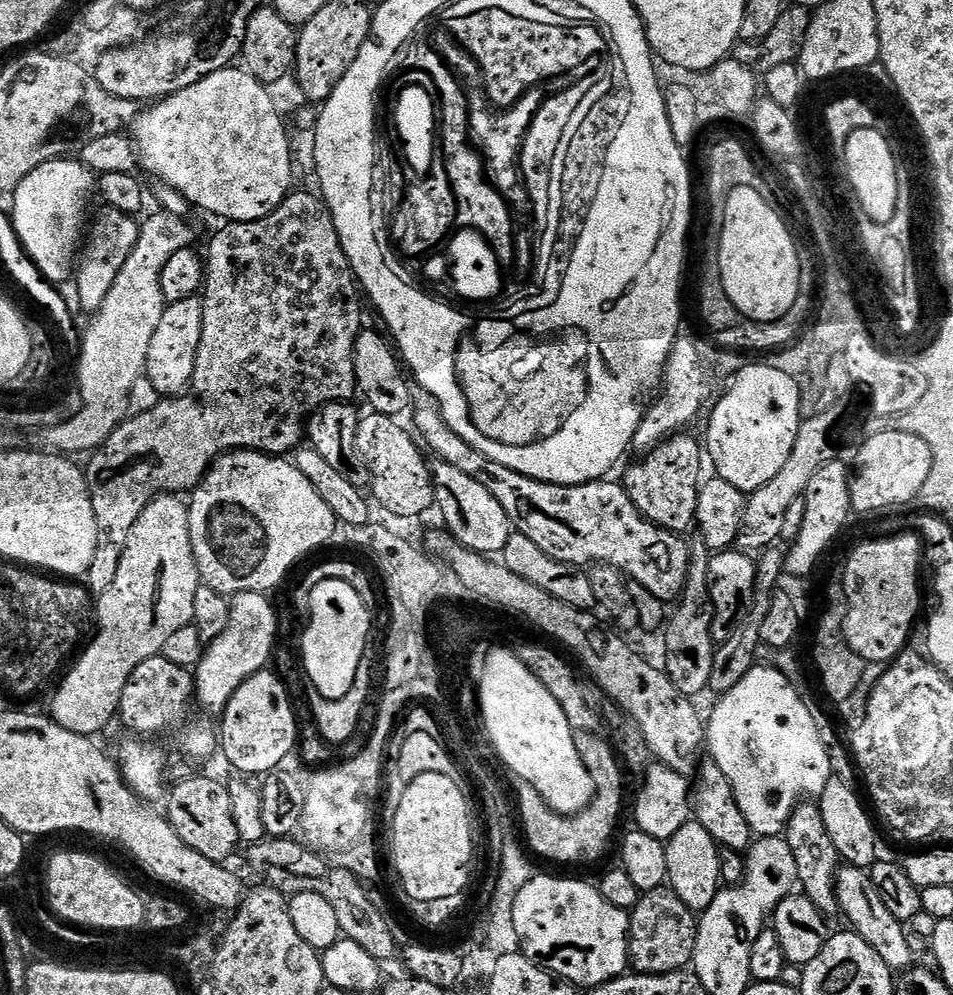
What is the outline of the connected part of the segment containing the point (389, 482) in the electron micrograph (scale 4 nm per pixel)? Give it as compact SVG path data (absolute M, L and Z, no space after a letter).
M368 414L355 425L356 437L350 444L356 447L368 476L372 479L372 492L376 500L392 516L420 516L427 510L433 499L430 478L424 474L424 468L418 458L417 441L407 436L390 416Z

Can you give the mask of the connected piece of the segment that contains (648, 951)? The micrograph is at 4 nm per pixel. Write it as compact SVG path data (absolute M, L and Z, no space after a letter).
M668 890L645 892L626 920L626 960L631 971L661 976L689 967L694 943L694 916Z

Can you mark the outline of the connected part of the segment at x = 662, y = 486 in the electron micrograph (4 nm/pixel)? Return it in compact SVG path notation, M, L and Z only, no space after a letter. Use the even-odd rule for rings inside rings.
M688 434L669 436L655 448L645 451L637 464L628 468L622 479L622 487L630 501L644 519L665 532L681 534L693 527L696 519L696 494L698 479L696 467L702 460L702 448L688 437Z

